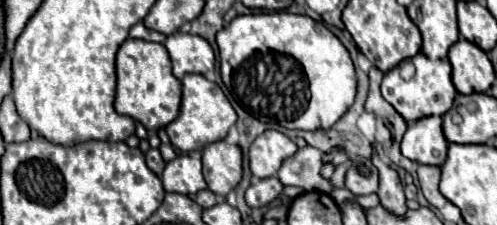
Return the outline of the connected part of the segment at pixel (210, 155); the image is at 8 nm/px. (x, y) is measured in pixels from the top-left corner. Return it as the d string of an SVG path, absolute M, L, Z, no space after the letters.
M226 141L210 143L202 153L202 173L212 193L226 197L242 179L242 151Z

